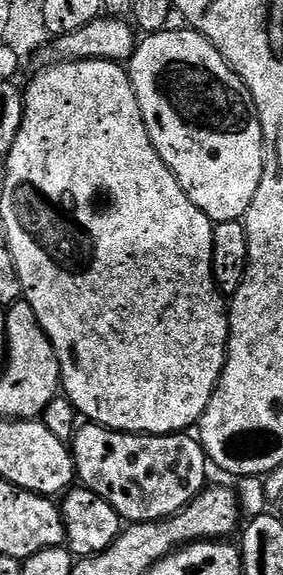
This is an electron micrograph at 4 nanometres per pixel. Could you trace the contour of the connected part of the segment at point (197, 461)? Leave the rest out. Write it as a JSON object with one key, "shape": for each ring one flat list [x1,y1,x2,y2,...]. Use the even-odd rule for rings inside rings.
{"shape":[[85,423,71,442,76,480,99,495,121,516,122,522,162,521,188,507,206,488,205,448,196,436,184,433,151,435,120,433,102,425]]}

